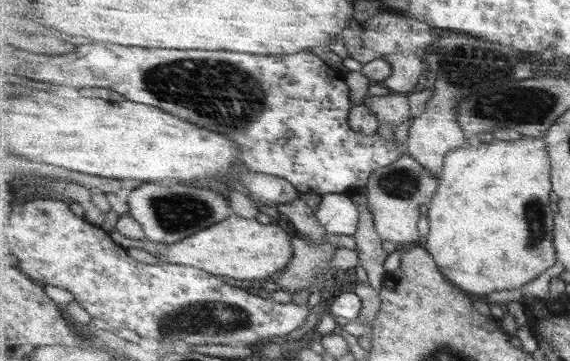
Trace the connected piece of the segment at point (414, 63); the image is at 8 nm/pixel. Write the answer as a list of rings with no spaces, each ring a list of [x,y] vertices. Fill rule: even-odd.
[[[397,54],[385,58],[393,66],[391,76],[385,82],[398,94],[408,94],[414,91],[420,79],[424,79],[424,72],[428,69],[424,59],[418,55]]]

